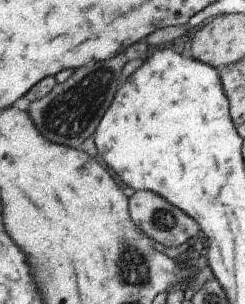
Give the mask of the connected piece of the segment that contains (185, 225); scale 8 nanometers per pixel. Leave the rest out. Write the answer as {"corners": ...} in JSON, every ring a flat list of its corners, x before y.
{"corners":[[135,191,127,199,132,222,164,247,180,246,199,231,198,223,192,217,173,207,154,191]]}

